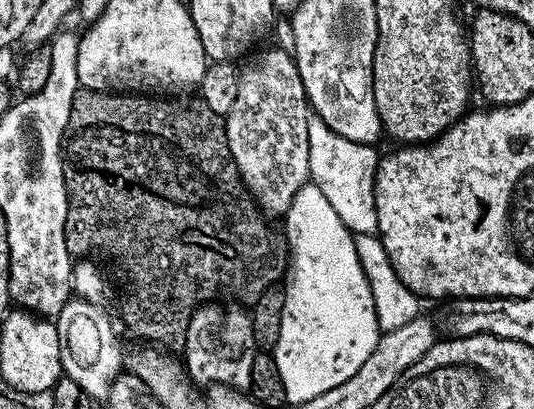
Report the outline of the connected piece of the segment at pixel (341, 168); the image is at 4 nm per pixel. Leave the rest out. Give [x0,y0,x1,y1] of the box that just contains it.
[308,116,380,233]

